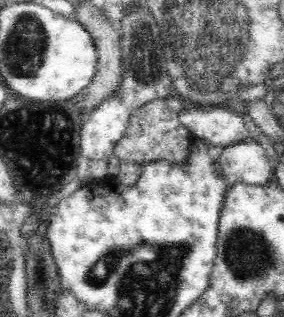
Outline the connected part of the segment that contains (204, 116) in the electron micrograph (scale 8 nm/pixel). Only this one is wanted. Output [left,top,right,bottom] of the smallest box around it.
[177,106,249,147]

